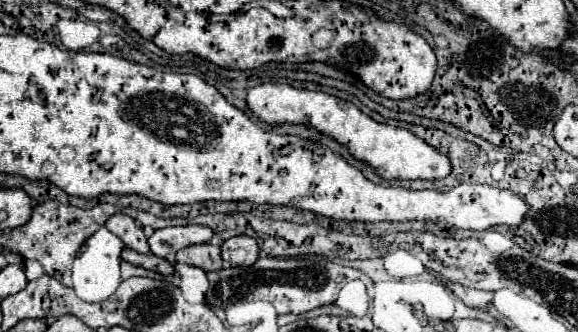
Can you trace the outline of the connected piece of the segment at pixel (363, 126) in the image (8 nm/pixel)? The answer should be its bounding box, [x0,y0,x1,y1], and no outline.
[247,83,451,179]

